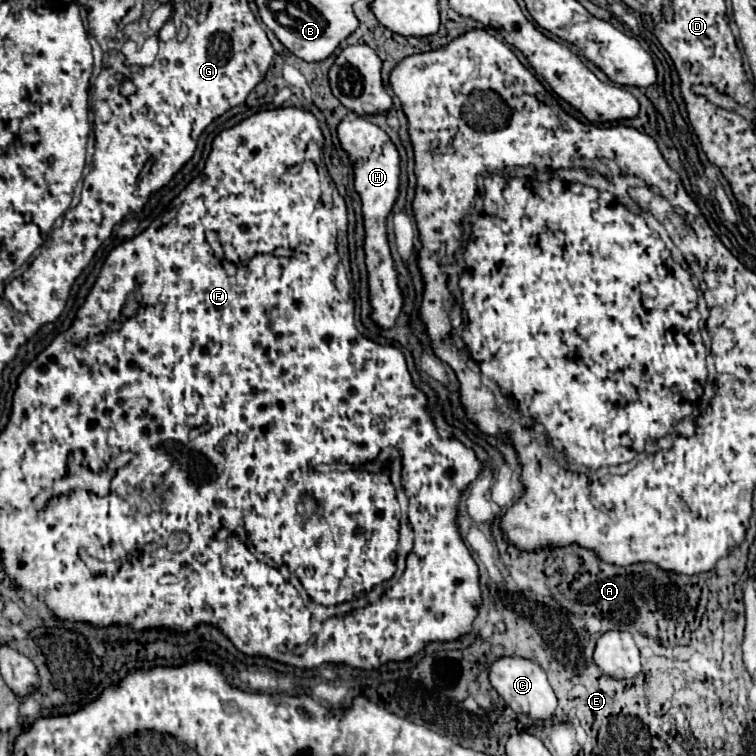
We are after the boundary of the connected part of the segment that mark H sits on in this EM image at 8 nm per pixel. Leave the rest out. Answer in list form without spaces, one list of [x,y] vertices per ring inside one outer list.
[[[362,116],[346,118],[338,126],[338,138],[342,148],[350,154],[354,162],[356,174],[356,190],[362,198],[364,210],[364,228],[366,228],[366,268],[368,268],[368,284],[370,284],[370,302],[372,302],[372,320],[382,328],[392,328],[396,318],[402,312],[404,296],[398,282],[398,272],[394,268],[388,234],[386,234],[386,218],[392,212],[398,194],[400,194],[400,154],[392,144],[390,136],[378,128],[376,124],[368,122]]]

